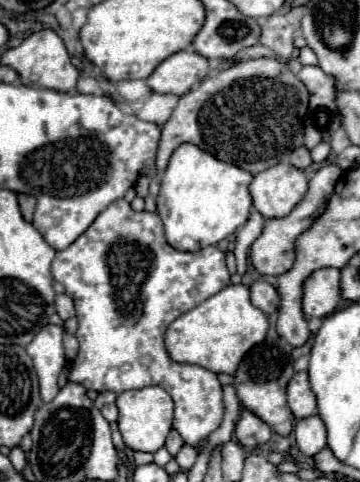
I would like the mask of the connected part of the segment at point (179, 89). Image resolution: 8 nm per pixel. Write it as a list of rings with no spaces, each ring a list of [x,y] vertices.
[[[181,50],[163,60],[147,78],[149,88],[161,94],[185,94],[209,74],[209,60],[195,50]]]

